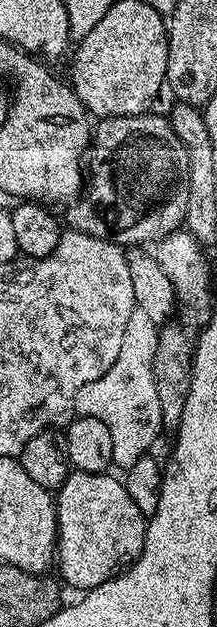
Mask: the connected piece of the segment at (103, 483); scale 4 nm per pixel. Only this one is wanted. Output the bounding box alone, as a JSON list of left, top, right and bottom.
[56,472,147,591]

